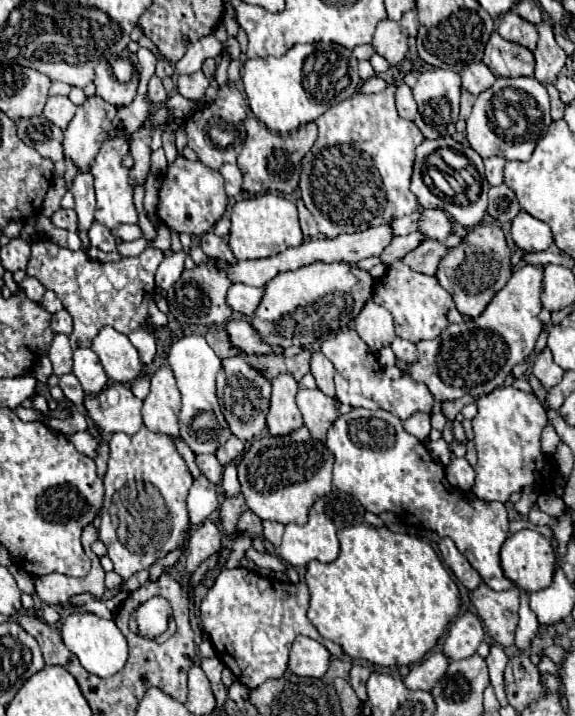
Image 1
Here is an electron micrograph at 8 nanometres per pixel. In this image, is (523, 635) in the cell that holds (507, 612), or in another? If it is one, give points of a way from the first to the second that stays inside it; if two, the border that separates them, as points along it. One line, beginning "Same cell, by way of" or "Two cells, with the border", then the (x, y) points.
Two cells, with the border (514, 647), (515, 631), (519, 620), (518, 612), (520, 609), (520, 591)

